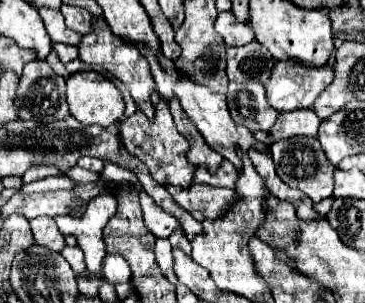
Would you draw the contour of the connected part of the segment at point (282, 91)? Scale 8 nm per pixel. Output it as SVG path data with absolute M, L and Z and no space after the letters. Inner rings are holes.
M333 58L323 68L309 68L293 60L275 62L271 78L265 86L267 102L279 112L313 108L313 102L331 84L331 80L333 80Z

